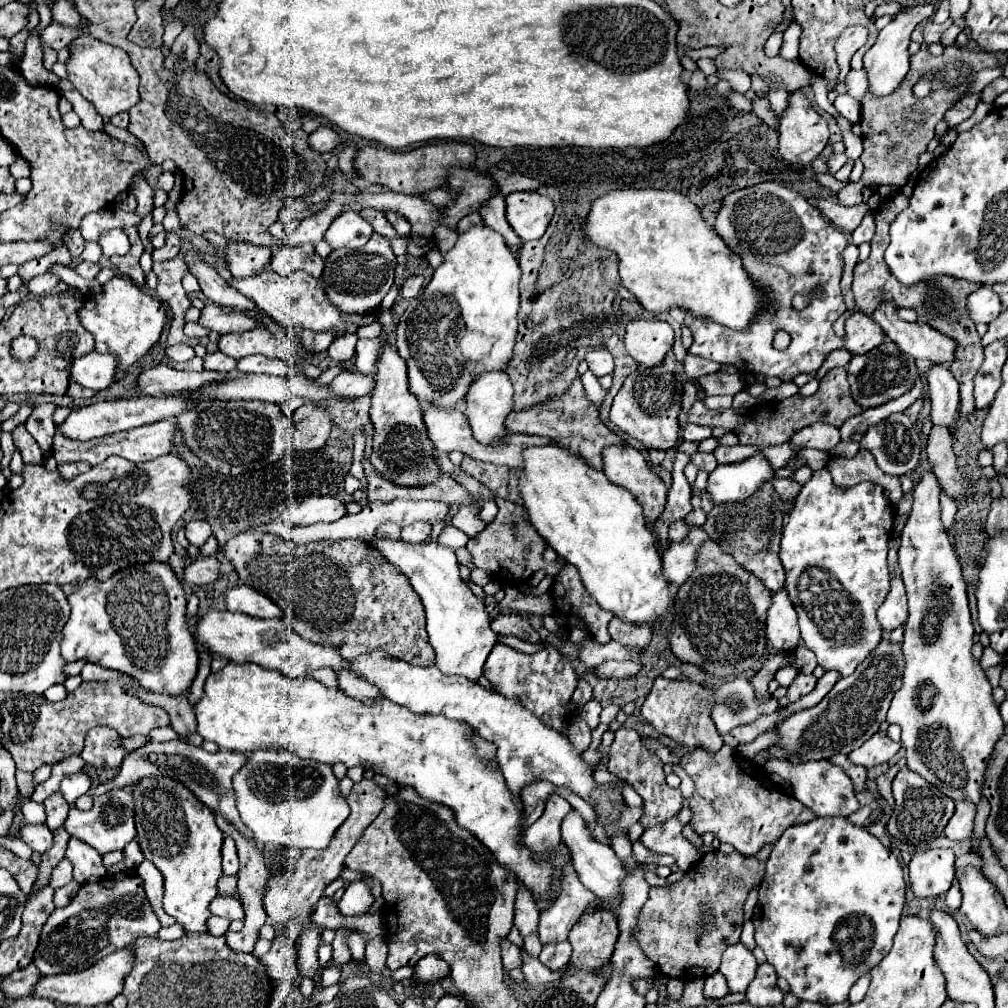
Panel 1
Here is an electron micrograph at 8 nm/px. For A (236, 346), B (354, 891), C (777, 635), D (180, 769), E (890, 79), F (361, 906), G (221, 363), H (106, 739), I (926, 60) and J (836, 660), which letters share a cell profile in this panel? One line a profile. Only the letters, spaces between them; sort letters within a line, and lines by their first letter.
A
B F
C
D
E
G
H
I
J

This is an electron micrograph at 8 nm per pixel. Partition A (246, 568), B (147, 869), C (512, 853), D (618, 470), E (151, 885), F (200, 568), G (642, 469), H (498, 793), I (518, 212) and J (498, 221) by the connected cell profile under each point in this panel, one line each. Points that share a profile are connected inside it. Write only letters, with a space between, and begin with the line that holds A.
A
B E
C H
D G
F
I
J

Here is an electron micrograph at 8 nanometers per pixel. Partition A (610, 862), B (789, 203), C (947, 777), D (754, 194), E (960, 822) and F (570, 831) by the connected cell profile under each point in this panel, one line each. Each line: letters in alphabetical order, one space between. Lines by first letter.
A F
B D
C
E

